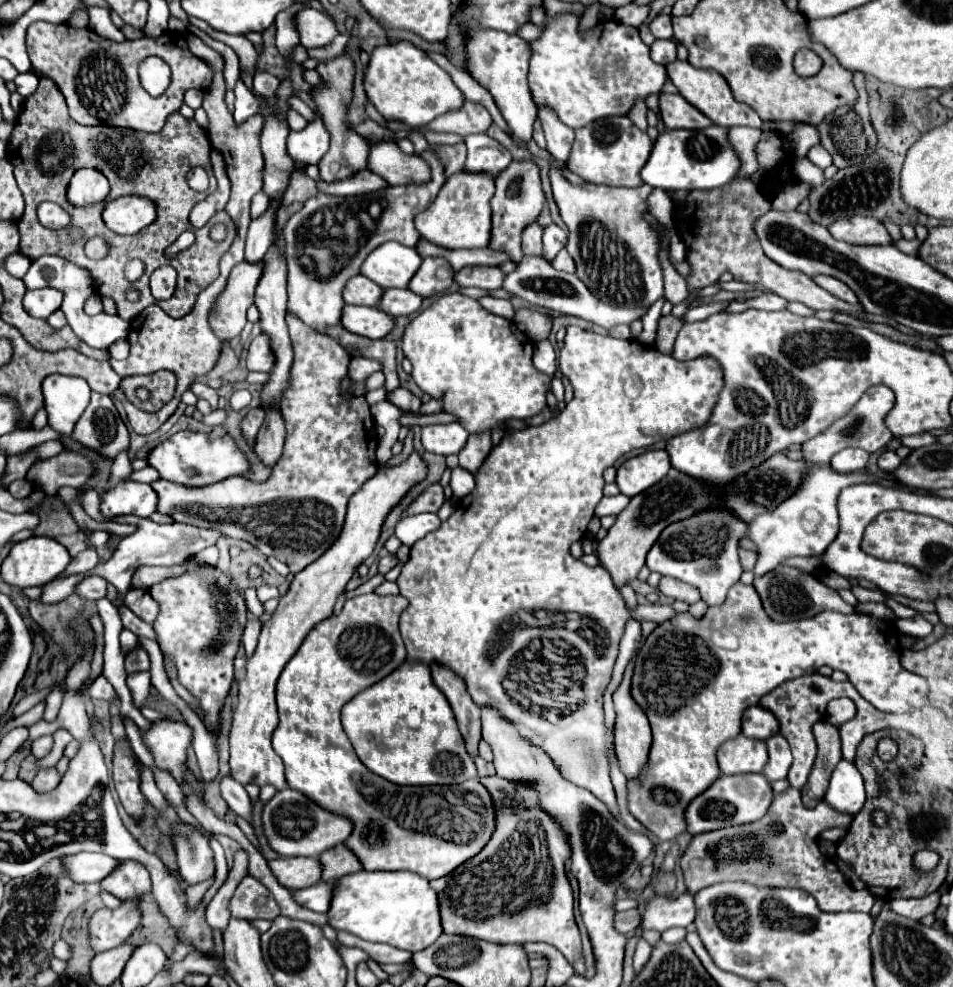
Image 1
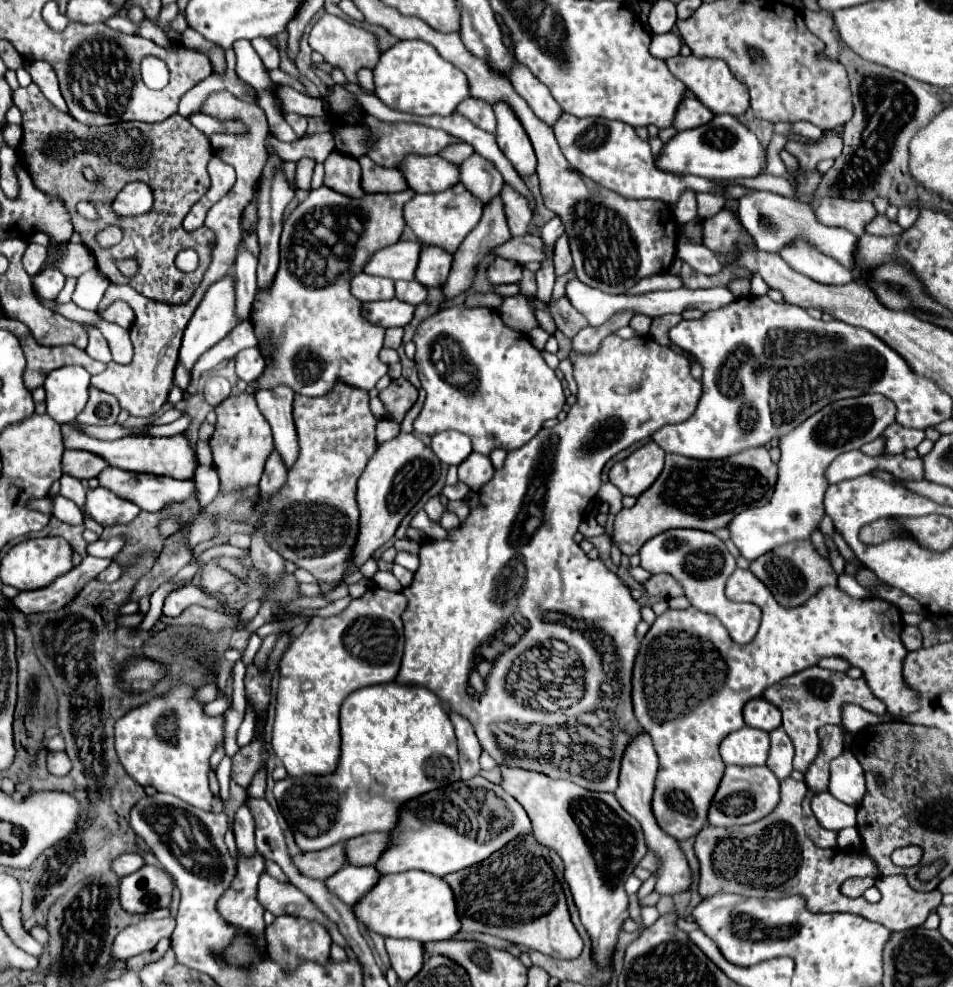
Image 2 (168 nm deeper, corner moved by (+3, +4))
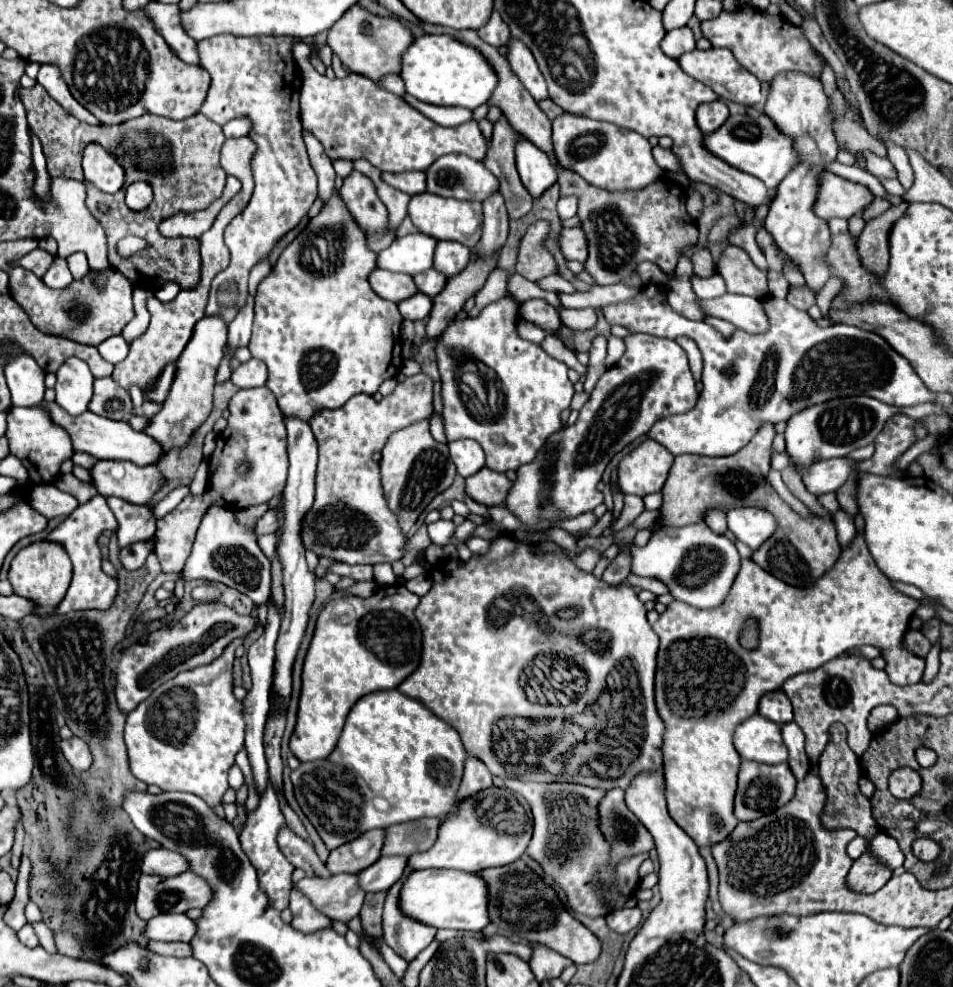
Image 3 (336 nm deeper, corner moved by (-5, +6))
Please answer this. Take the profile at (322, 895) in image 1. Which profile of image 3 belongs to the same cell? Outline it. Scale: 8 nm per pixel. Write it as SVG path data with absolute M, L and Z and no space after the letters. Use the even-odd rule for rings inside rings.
M380 857L368 869L360 871L360 887L366 893L388 891L404 873L406 857Z

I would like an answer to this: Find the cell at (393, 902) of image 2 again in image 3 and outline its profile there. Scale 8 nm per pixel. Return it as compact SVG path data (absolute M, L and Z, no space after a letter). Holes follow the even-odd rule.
M424 869L414 871L404 879L400 889L400 909L424 925L436 929L464 929L464 931L482 931L488 925L486 911L486 885L480 877L456 871L456 869Z

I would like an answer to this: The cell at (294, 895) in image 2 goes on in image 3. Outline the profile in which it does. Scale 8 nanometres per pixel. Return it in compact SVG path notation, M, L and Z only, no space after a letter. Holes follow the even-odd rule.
M332 875L330 879L320 877L304 877L292 883L294 889L300 889L304 897L308 897L316 911L324 913L332 921L348 923L360 913L364 891L358 887L356 875Z

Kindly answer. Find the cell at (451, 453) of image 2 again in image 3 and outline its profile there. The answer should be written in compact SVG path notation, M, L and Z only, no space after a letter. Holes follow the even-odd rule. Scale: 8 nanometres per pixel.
M460 439L448 443L450 457L462 477L470 477L484 467L484 451L472 439Z

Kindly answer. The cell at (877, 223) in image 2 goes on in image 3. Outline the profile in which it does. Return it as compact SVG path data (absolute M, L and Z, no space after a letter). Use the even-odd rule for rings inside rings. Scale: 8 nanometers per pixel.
M874 197L872 203L874 203L874 205L870 207L870 213L862 213L864 221L870 221L870 219L874 219L874 217L878 217L878 215L882 215L884 211L890 209L890 203L888 203L888 201L882 201L882 199L876 199L876 197Z

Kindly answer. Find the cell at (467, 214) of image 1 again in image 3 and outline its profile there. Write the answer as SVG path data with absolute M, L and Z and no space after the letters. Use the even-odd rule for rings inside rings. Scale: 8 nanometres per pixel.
M428 191L418 193L410 199L408 215L420 233L430 235L438 241L442 241L442 239L458 241L458 243L466 245L468 249L472 249L472 245L476 245L476 241L480 241L480 233L482 233L482 225L484 225L484 211L482 211L480 201L456 201L456 199L446 199L446 197L428 193Z

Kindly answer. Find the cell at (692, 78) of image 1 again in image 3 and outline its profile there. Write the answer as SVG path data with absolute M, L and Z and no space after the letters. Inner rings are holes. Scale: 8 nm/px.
M710 47L706 51L694 49L690 53L684 53L678 59L678 63L684 73L688 73L696 81L708 85L720 99L734 101L734 103L748 105L748 107L756 105L762 99L760 81L752 73L748 73L744 67L740 67L740 63L734 59L734 55L728 49L716 49L716 47Z

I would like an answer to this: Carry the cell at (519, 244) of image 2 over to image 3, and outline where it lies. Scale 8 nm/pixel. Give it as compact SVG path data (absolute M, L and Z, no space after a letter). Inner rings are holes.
M580 227L574 229L562 229L560 237L558 237L558 247L562 251L562 255L568 261L578 261L584 263L588 257L588 247L586 247L586 237L584 231Z

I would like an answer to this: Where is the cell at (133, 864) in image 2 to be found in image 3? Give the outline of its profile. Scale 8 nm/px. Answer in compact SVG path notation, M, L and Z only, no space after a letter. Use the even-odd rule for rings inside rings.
M162 847L150 849L142 857L142 873L172 877L172 875L180 875L184 871L188 871L188 861L182 855L162 849Z

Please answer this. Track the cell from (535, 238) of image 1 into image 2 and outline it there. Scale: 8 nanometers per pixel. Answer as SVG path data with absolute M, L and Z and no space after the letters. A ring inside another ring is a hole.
M508 183L502 185L500 197L504 201L504 211L512 236L525 235L528 232L528 225L532 219L532 211L530 205L528 205L528 199L524 195L520 195Z

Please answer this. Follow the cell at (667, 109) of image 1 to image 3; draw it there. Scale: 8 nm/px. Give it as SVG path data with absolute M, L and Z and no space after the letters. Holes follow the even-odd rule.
M720 99L712 103L702 103L696 111L696 123L704 135L716 131L726 119L728 119L728 107Z

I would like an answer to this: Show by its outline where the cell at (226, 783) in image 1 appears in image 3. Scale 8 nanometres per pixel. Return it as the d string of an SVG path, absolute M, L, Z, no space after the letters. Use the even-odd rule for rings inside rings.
M284 825L284 829L280 829L280 837L276 837L276 839L280 841L280 851L284 853L284 857L288 857L288 861L292 861L292 865L302 869L308 877L320 877L320 875L330 877L330 871L318 859L312 845L302 841L302 837L296 837L296 833L292 833L292 829L288 829L288 825Z

